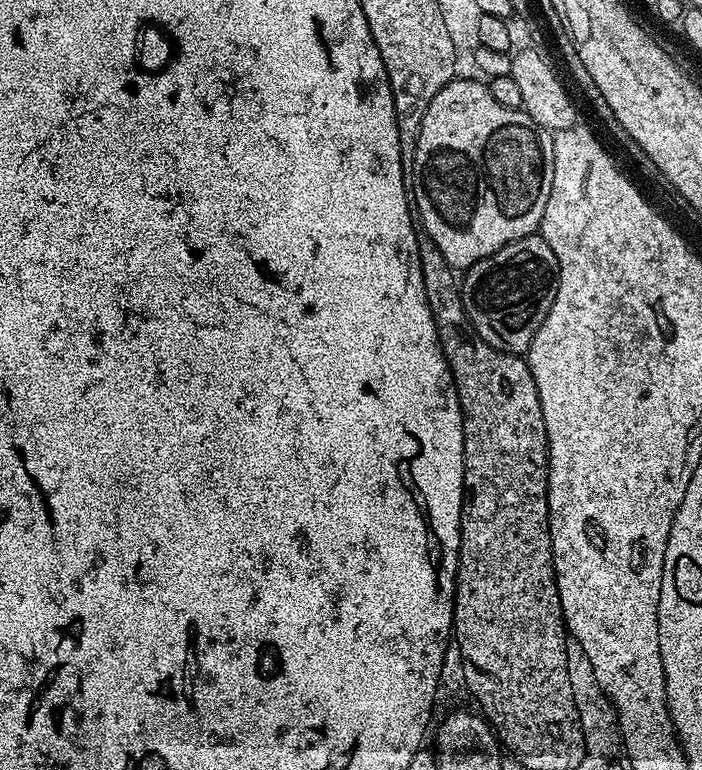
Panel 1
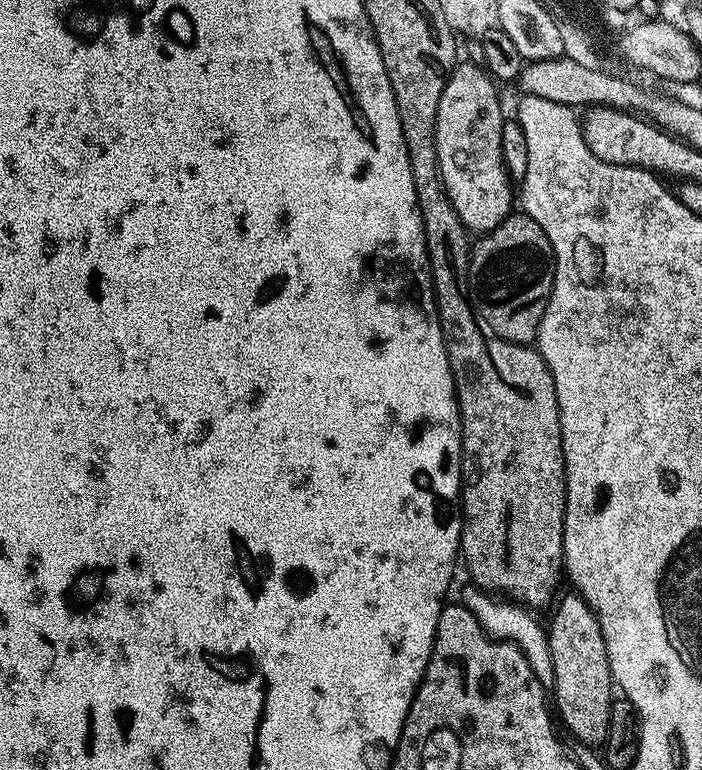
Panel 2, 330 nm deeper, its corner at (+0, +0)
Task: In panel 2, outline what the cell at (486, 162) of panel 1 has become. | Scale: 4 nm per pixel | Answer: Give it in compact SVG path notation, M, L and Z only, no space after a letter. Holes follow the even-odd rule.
M463 64L452 69L452 75L448 77L446 86L442 90L442 98L438 102L436 157L440 167L440 180L444 183L446 194L458 218L469 233L487 234L498 227L513 211L514 184L502 156L502 126L506 113L500 109L500 96L496 93L497 85L493 77L483 67L475 68L472 64Z

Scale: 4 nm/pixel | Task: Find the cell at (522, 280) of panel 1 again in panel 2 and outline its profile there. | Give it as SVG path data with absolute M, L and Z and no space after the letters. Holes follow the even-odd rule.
M510 214L498 227L477 240L480 241L477 244L475 241L470 252L466 285L476 325L486 336L495 336L511 344L531 345L556 277L556 259L550 238L542 234L542 226L538 226L534 218Z

